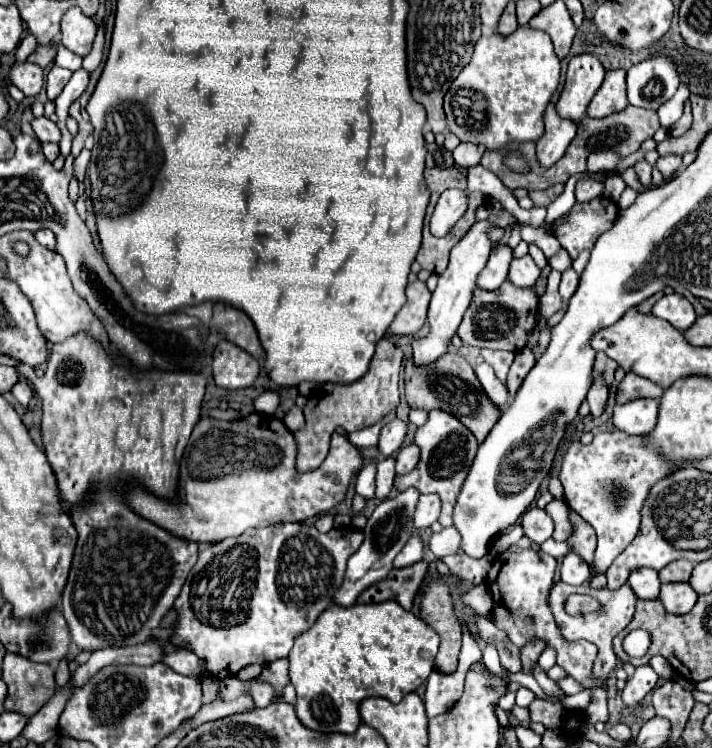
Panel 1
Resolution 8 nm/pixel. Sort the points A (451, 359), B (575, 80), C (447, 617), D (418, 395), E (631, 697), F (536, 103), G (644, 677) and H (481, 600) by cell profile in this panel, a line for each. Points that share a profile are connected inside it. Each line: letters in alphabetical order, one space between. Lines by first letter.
A D
B
C
E G
F
H

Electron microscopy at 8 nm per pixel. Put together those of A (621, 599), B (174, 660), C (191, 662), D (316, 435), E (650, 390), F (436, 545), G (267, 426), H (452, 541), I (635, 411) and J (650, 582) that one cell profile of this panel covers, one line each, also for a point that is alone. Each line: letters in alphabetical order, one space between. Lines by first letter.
A
B C
D
E
F H
G
I
J

